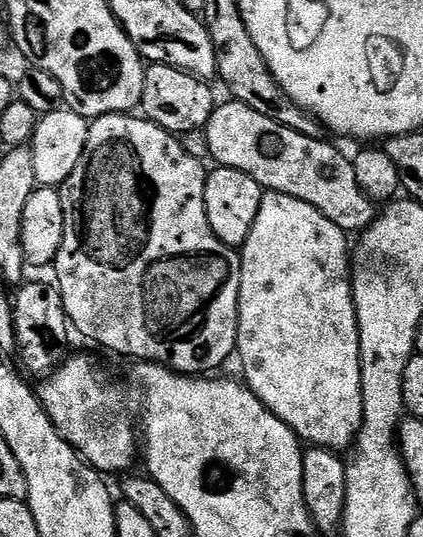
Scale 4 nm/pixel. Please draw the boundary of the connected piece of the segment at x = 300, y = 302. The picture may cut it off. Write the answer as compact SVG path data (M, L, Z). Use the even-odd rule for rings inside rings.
M264 191L257 218L249 230L247 240L241 249L243 261L238 261L237 271L239 273L239 330L237 333L237 360L243 363L243 376L251 393L260 400L269 411L281 422L285 422L295 431L300 441L317 448L330 448L336 454L343 454L343 451L350 449L356 443L360 425L363 423L363 393L343 392L343 379L347 376L347 356L343 353L343 328L342 324L349 320L349 316L339 312L339 291L343 288L343 271L347 268L347 240L343 229L338 228L325 214L321 214L313 206L293 198L289 194L280 192Z

